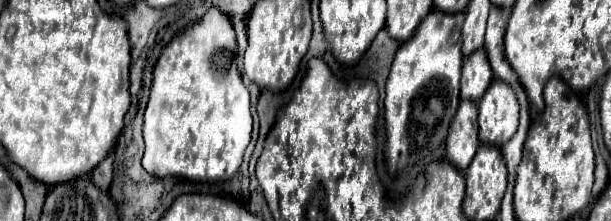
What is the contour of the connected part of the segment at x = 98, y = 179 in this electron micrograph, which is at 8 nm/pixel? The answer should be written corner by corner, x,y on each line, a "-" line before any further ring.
111,151
95,169
93,169
93,183
99,187
99,189
109,189
111,185
111,179
113,179
113,157
115,153

